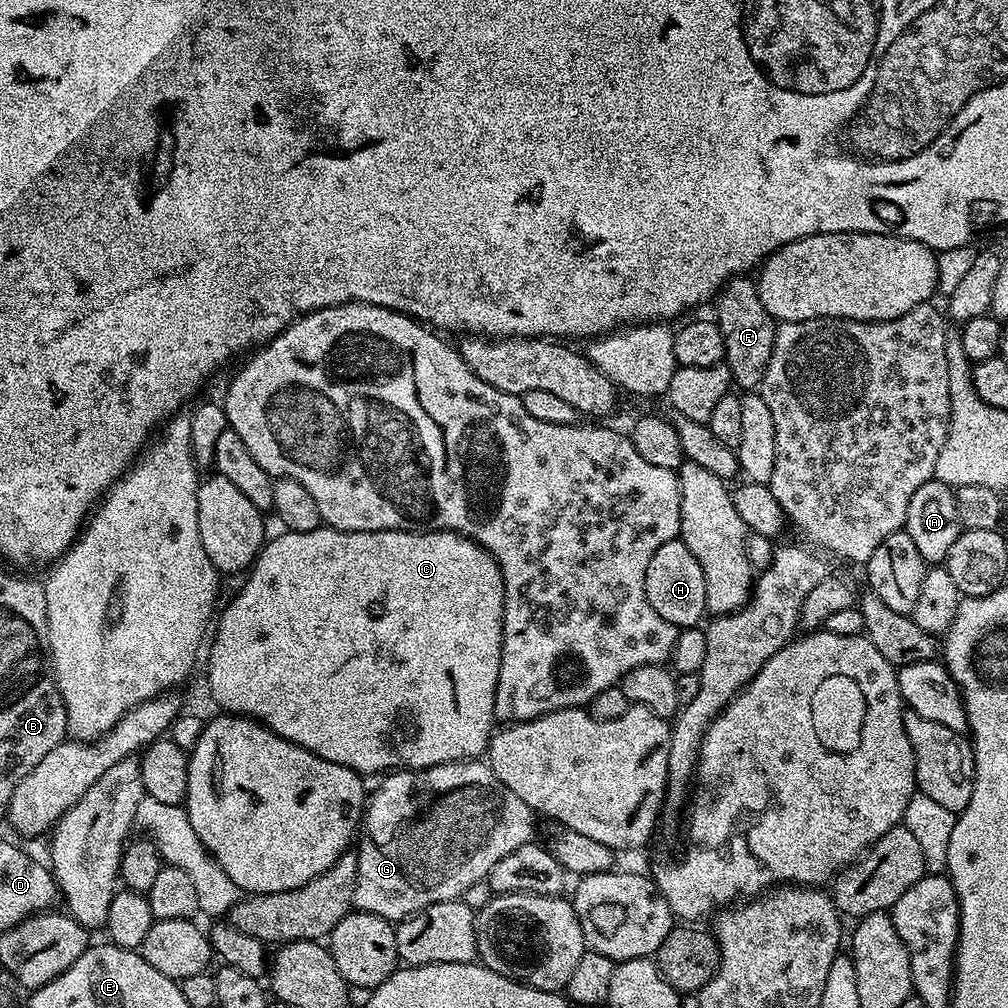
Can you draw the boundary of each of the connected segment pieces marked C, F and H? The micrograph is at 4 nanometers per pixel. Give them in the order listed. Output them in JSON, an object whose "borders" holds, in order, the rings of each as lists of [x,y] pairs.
{"borders":[[[[321,526],[305,532],[284,530],[281,533],[273,540],[271,537],[260,549],[240,593],[225,608],[223,605],[219,609],[211,637],[212,649],[208,652],[208,688],[213,698],[224,707],[221,709],[265,724],[274,734],[318,754],[318,758],[338,762],[338,766],[352,768],[361,774],[383,773],[385,770],[430,770],[439,764],[483,757],[490,739],[488,723],[496,720],[498,670],[502,662],[504,583],[496,559],[482,545],[456,532],[343,532]]],[[[747,275],[734,276],[724,283],[723,288],[716,293],[714,305],[716,325],[722,330],[724,339],[724,363],[728,365],[732,375],[732,383],[740,390],[759,389],[764,380],[764,371],[770,362],[770,354],[774,350],[777,321],[762,306],[762,298],[758,298],[755,279]]],[[[677,538],[666,542],[666,546],[658,546],[654,550],[654,558],[650,558],[650,566],[646,566],[646,598],[666,622],[676,625],[677,629],[694,628],[706,616],[706,578],[702,574],[702,566],[694,554]]]]}

